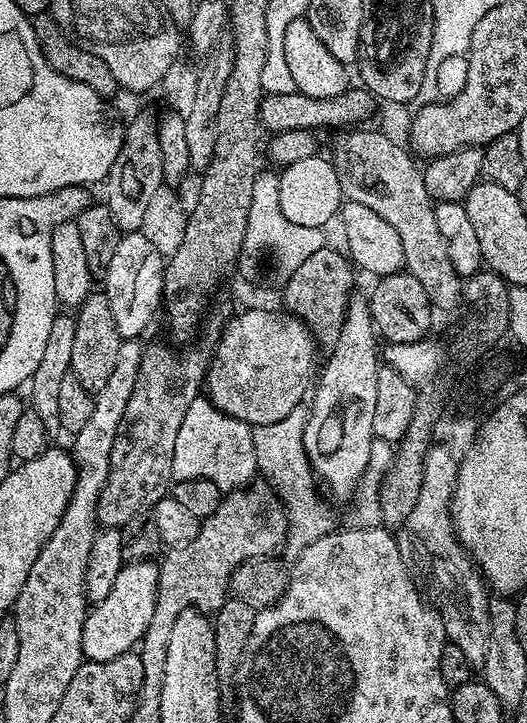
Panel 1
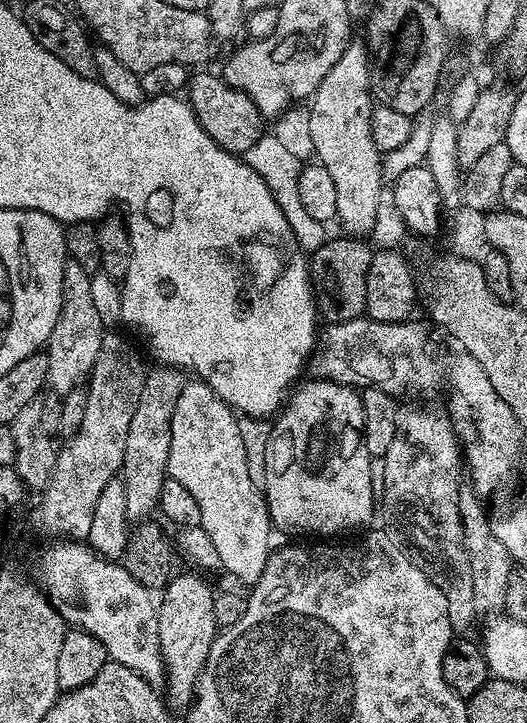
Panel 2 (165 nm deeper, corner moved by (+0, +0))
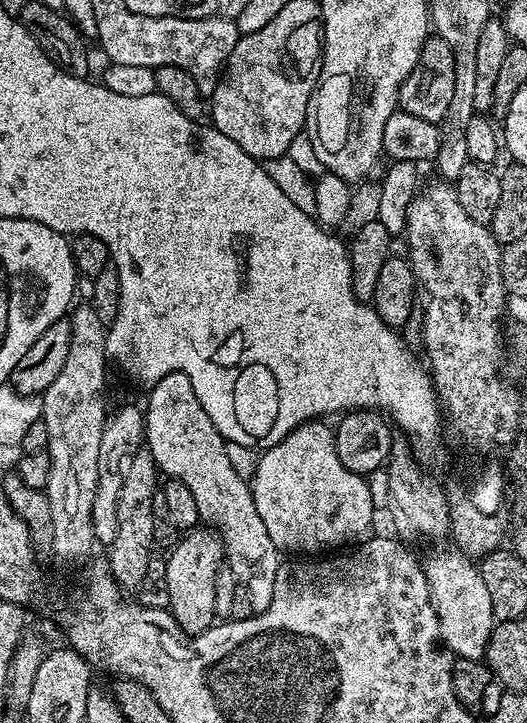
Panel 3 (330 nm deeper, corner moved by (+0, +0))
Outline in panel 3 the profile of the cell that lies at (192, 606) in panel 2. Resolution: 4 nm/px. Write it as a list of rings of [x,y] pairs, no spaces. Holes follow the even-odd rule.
[[[192,530],[181,538],[166,556],[164,588],[170,590],[168,608],[181,633],[194,637],[212,627],[217,619],[214,610],[215,576],[225,563],[224,543],[212,530]]]

